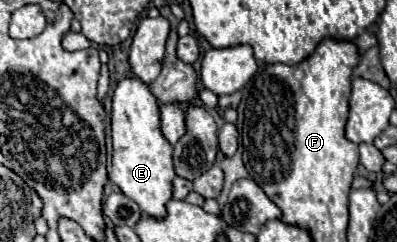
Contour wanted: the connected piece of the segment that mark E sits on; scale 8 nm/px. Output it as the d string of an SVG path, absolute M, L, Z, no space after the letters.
M124 77L118 81L112 95L112 175L110 181L116 183L126 197L138 203L140 211L152 217L166 215L166 201L170 197L184 199L192 191L192 181L180 179L172 167L172 145L164 139L160 131L160 107L150 87L138 77Z

